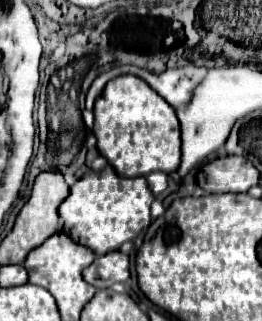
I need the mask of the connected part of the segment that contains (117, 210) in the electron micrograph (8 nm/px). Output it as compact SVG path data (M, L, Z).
M110 165L102 171L88 171L70 187L70 195L60 203L58 215L64 223L64 233L86 245L96 255L120 249L122 243L132 241L136 235L150 225L150 203L154 201L152 191L144 177L120 177Z

